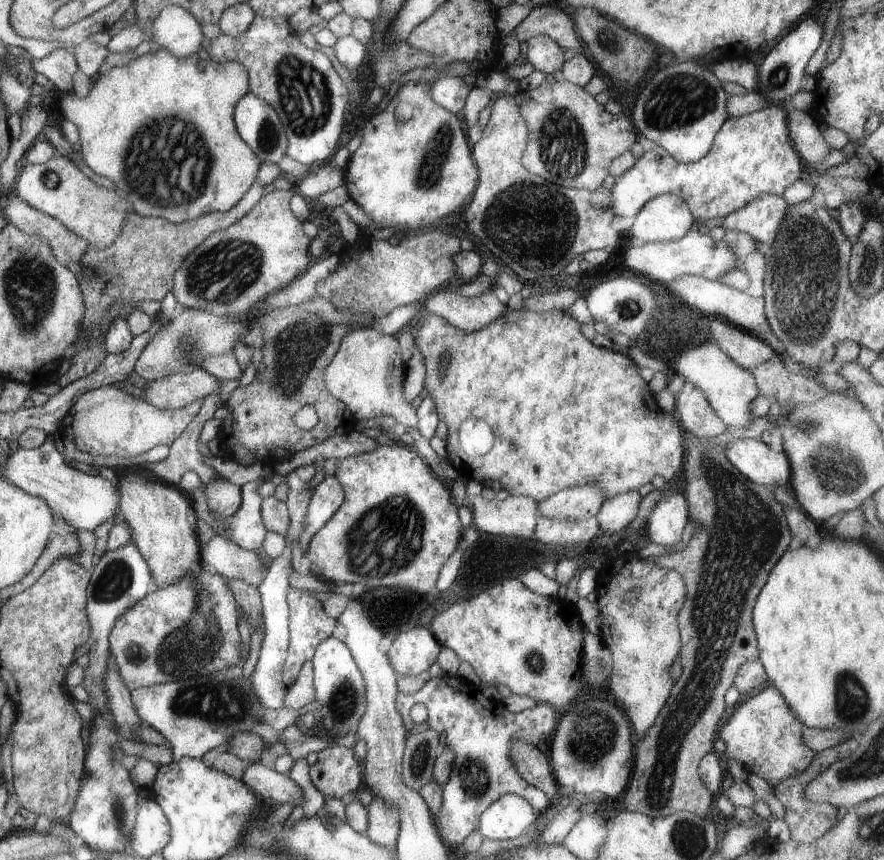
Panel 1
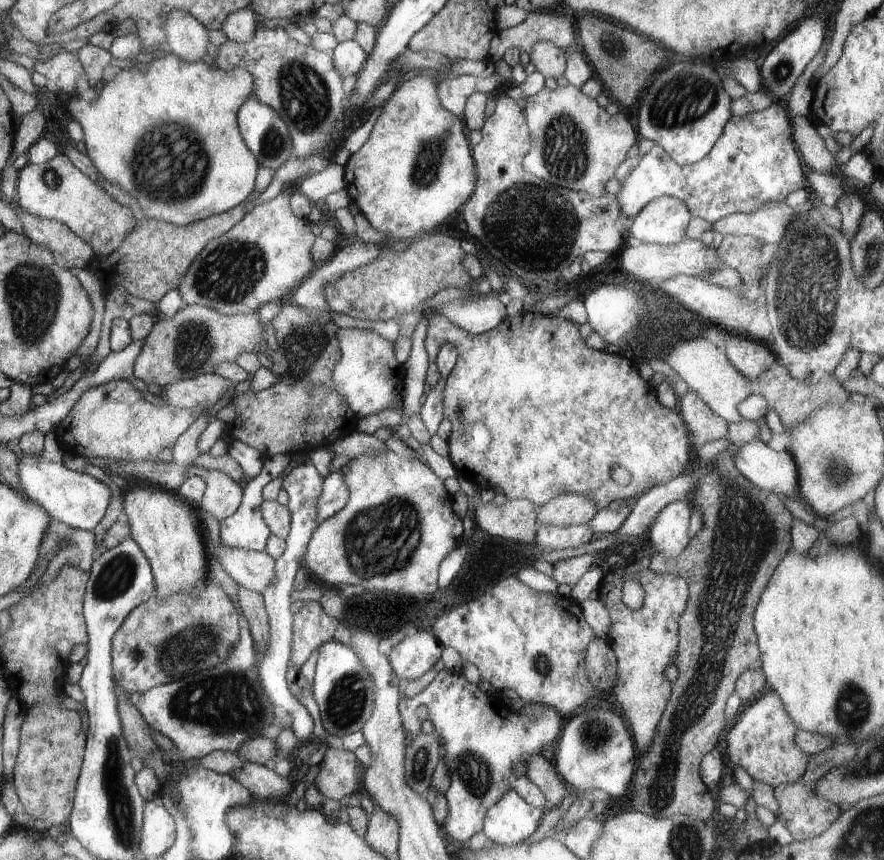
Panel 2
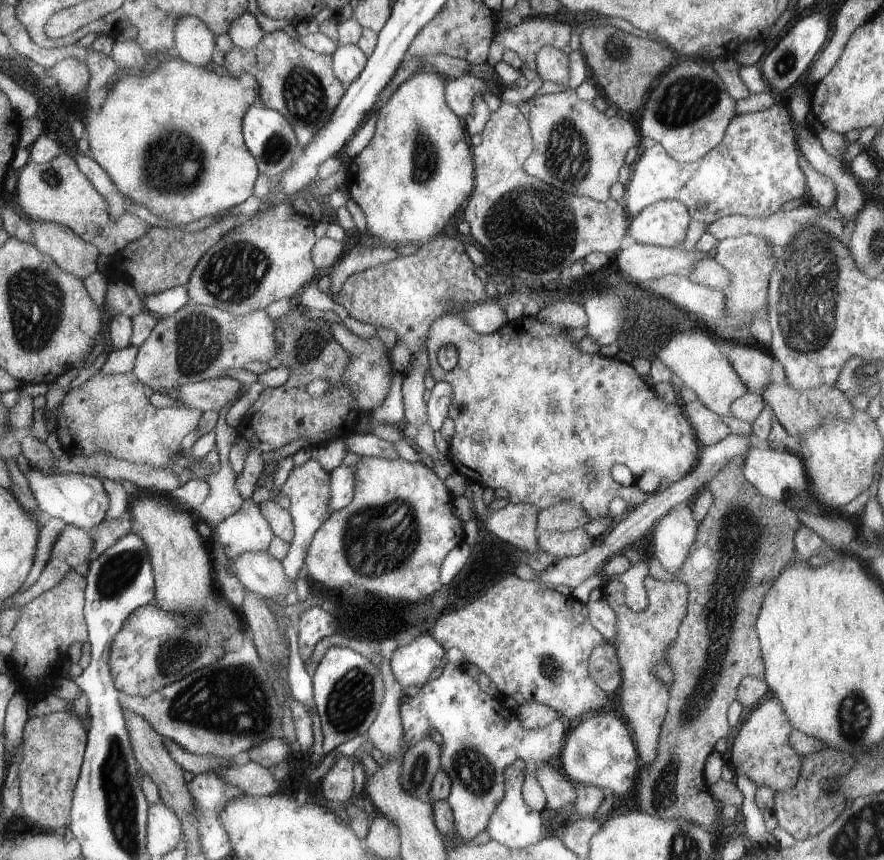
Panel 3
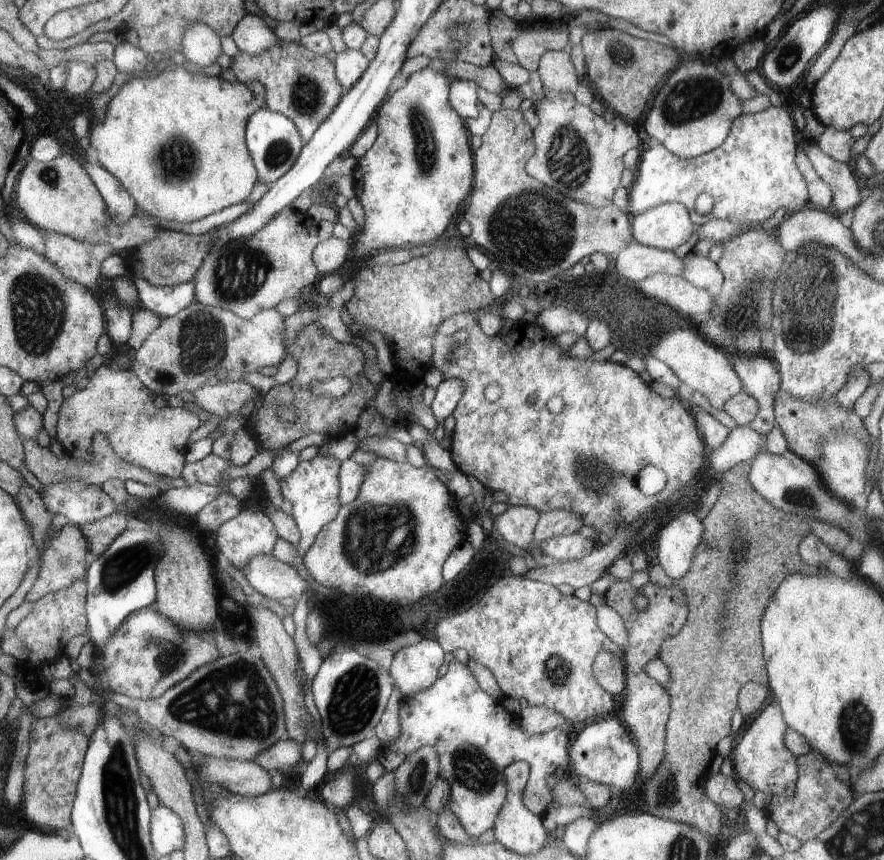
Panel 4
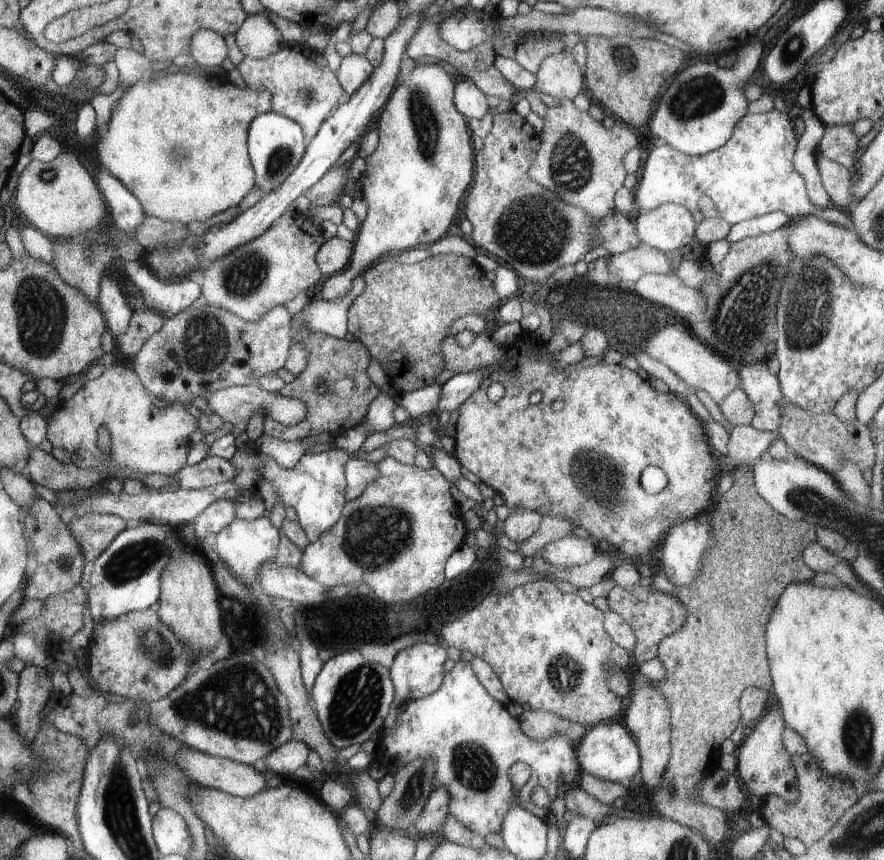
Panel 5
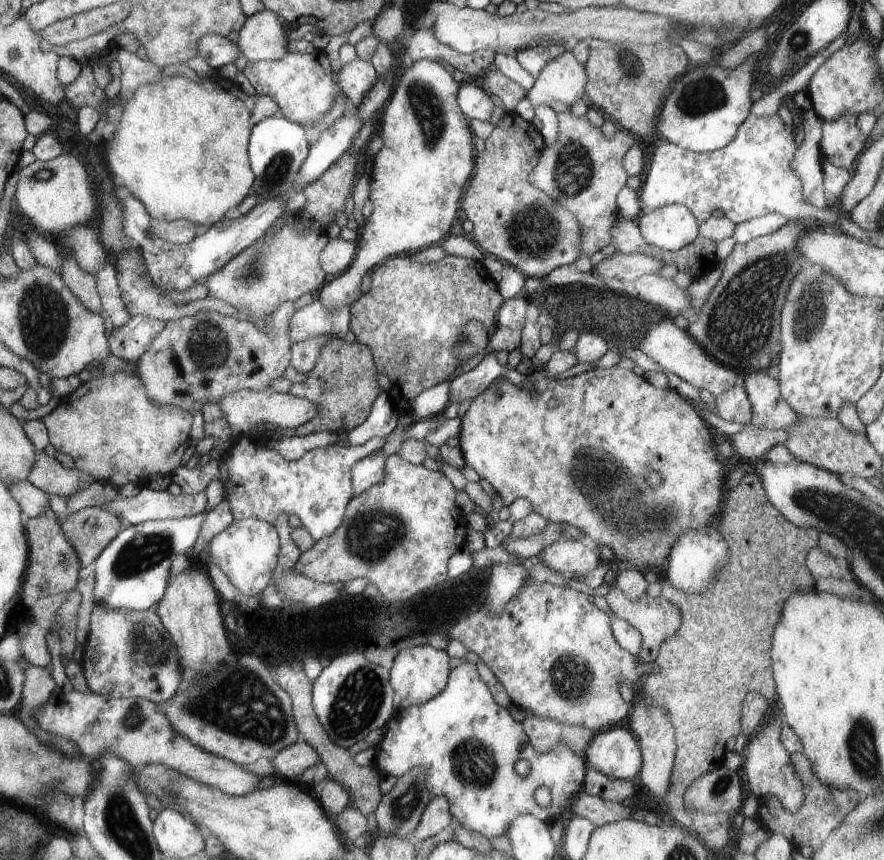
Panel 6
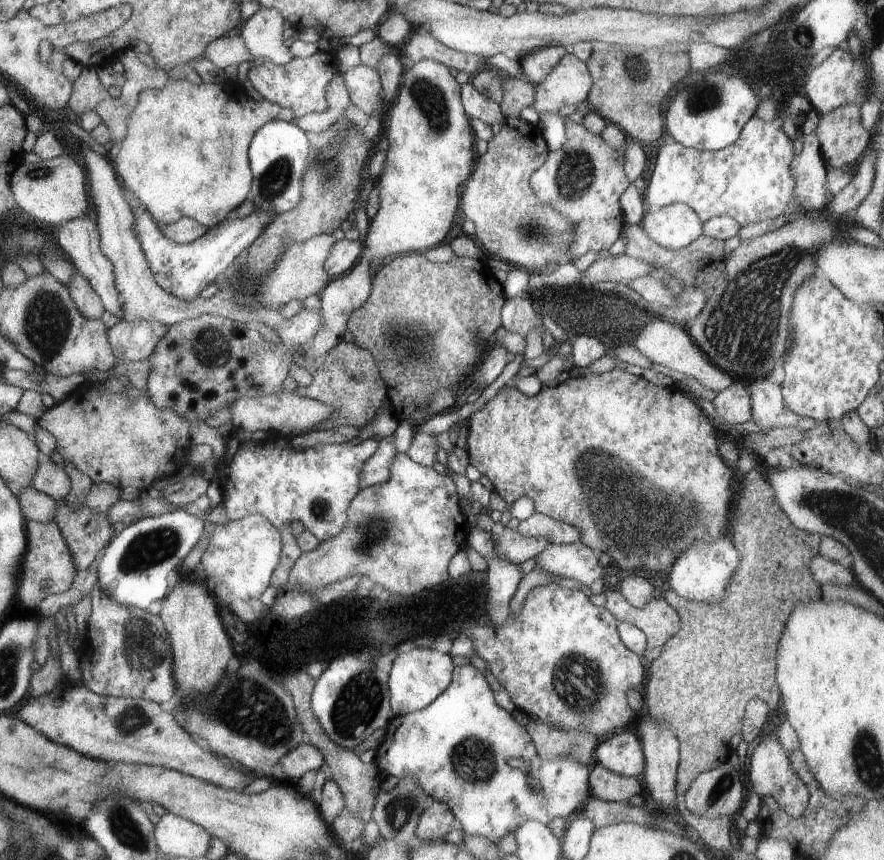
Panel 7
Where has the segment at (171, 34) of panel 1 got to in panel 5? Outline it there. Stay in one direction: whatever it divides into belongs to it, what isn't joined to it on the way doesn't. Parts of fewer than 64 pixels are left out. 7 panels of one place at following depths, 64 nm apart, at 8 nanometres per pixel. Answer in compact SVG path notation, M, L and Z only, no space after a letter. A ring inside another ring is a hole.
M197 30L191 38L191 54L201 68L217 68L227 58L227 46L221 34L211 30Z

